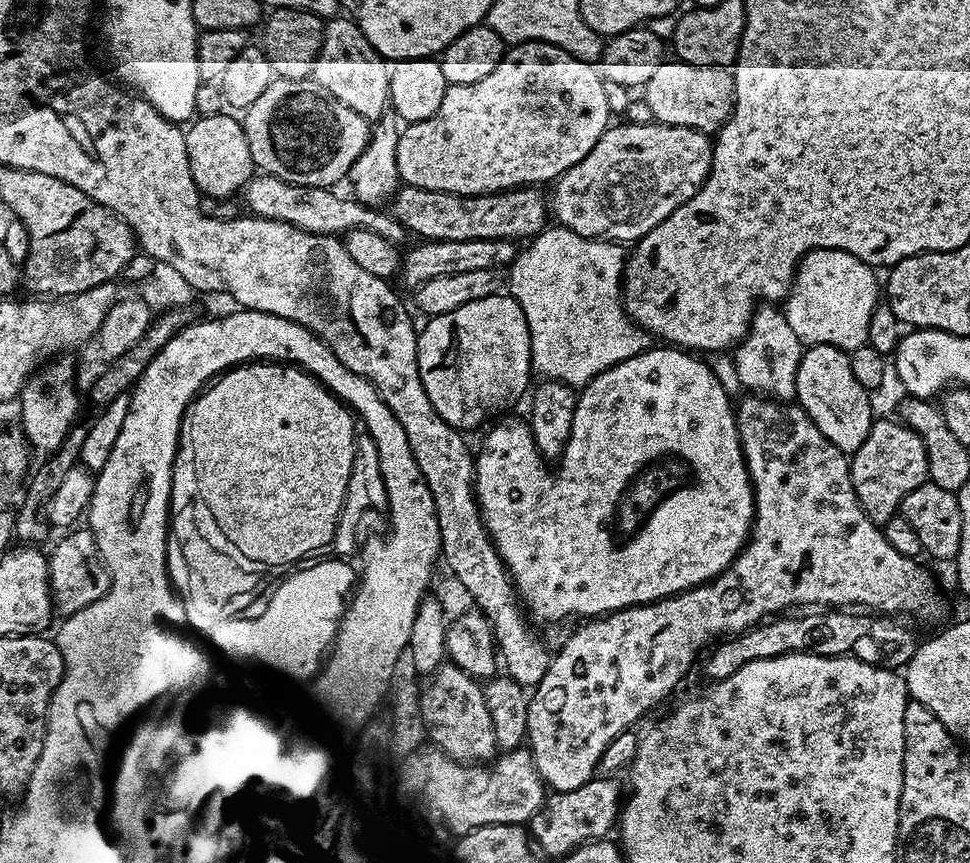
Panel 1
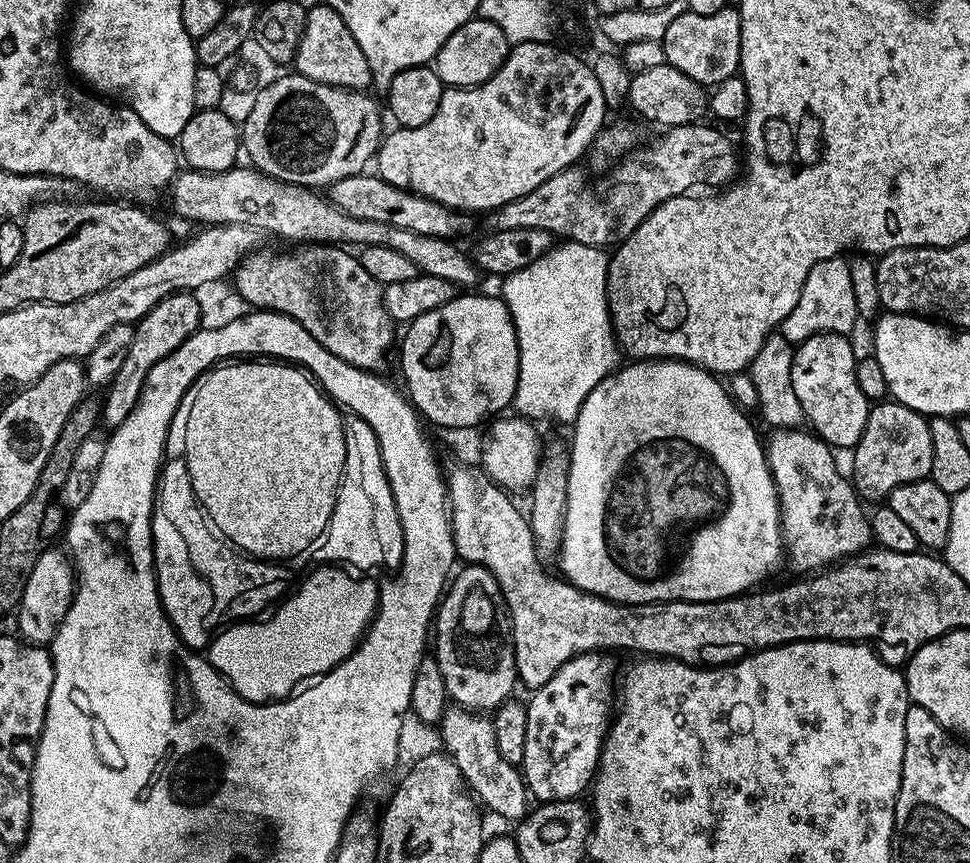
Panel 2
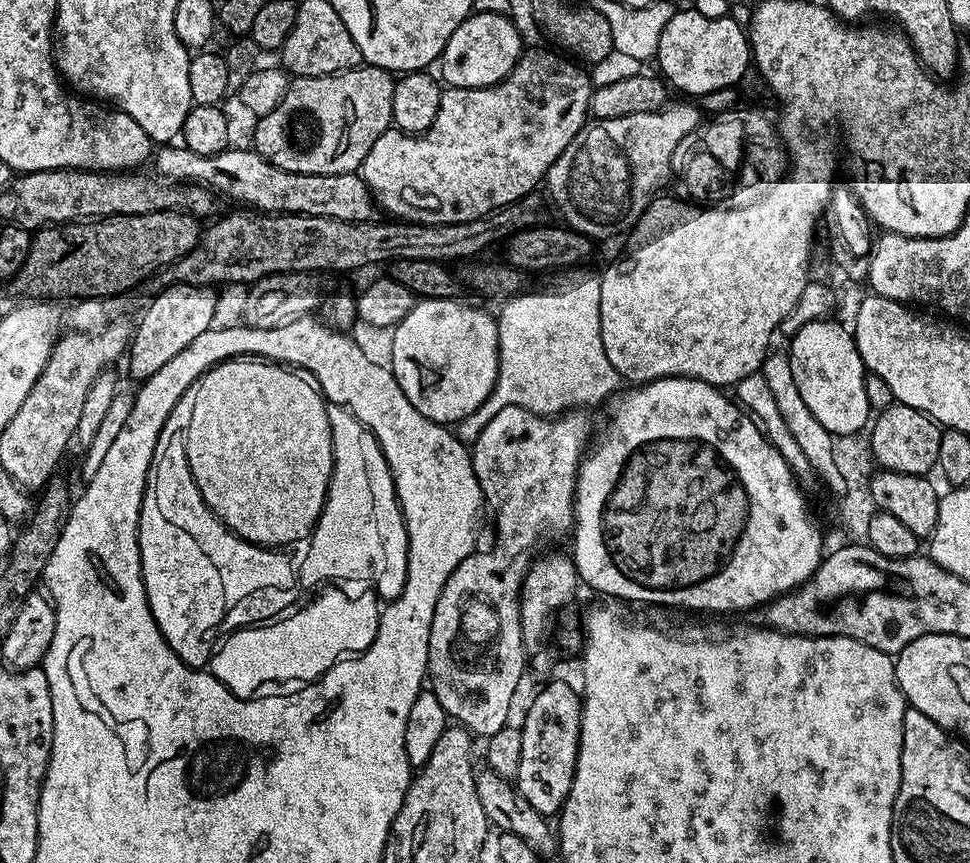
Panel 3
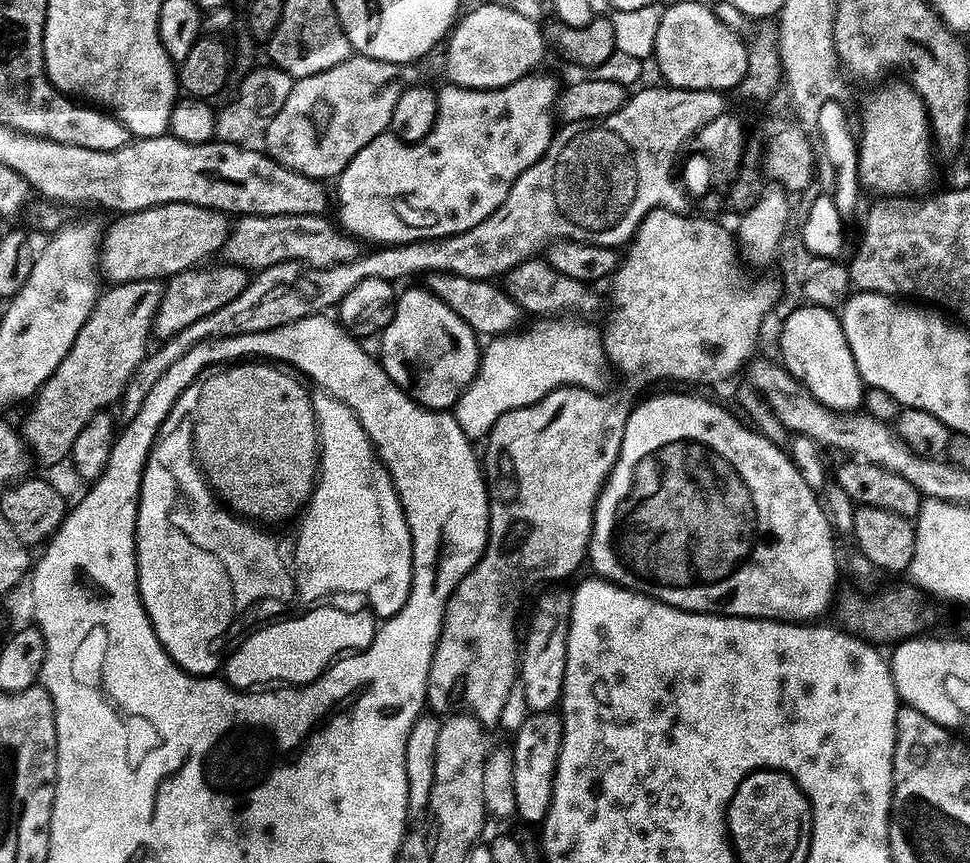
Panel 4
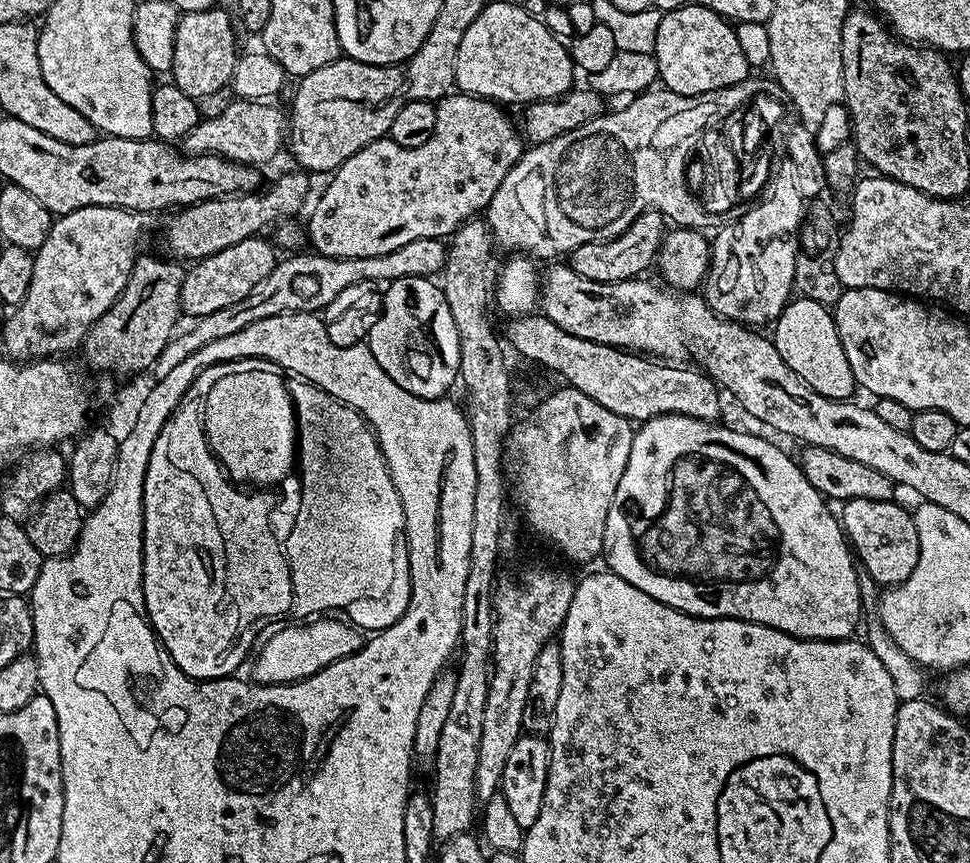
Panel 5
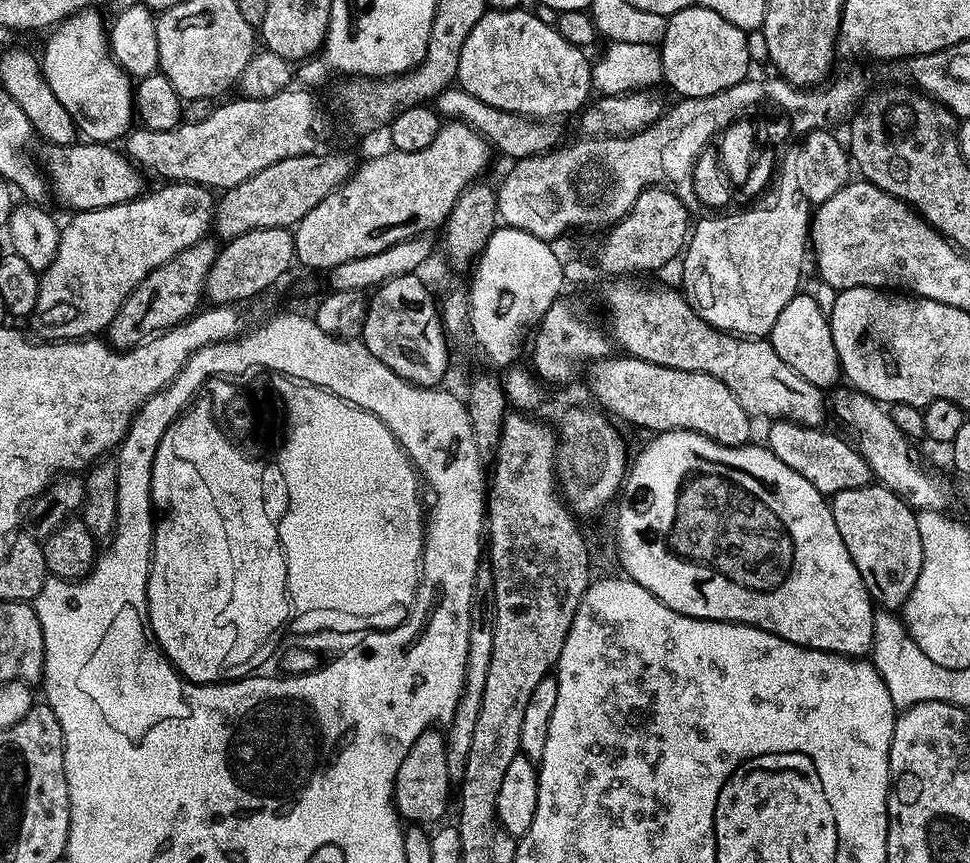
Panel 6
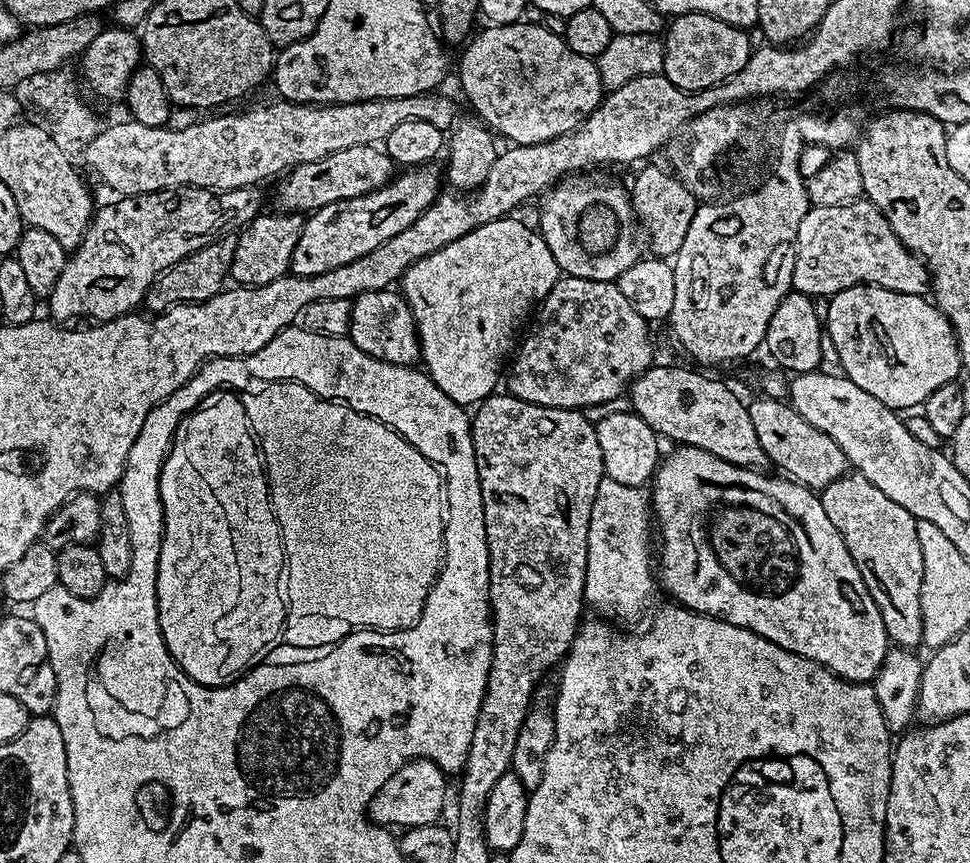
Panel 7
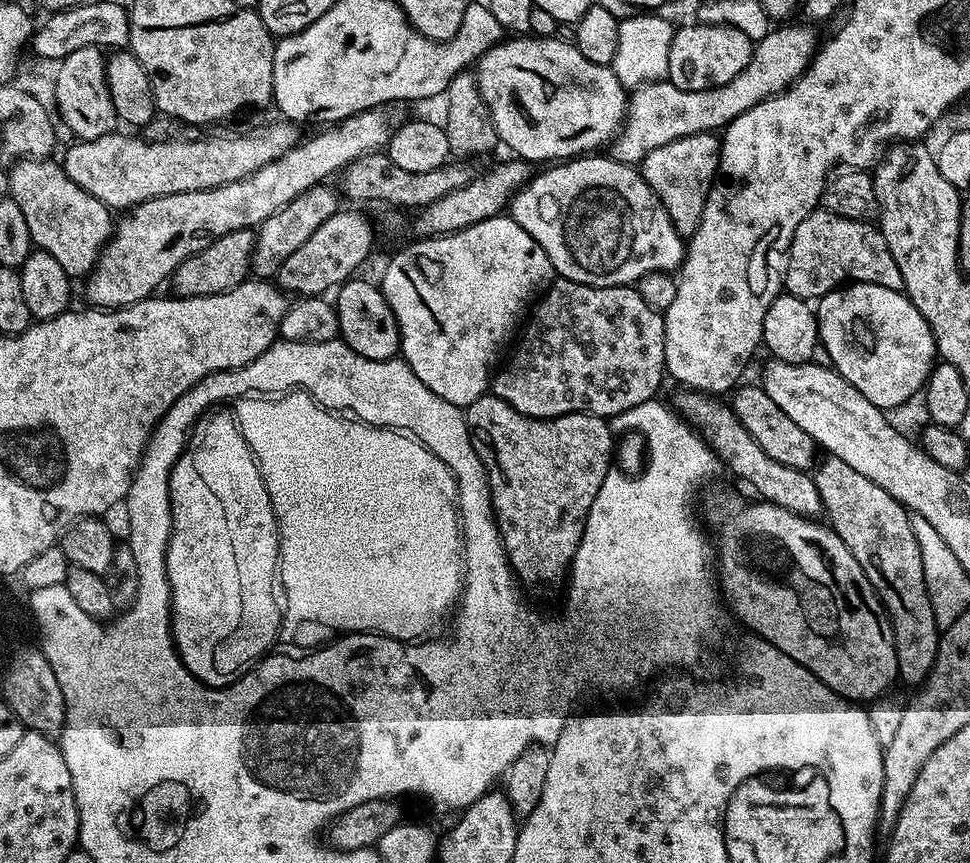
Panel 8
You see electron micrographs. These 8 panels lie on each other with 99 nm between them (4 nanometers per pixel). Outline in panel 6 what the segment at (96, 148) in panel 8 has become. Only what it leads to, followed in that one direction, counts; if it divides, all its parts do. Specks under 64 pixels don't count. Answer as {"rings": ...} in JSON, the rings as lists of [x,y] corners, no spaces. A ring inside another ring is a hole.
{"rings":[[[289,86],[273,97],[261,100],[237,98],[229,104],[216,106],[210,118],[197,124],[181,122],[174,130],[150,130],[140,126],[128,133],[122,148],[141,173],[153,172],[164,182],[187,182],[202,184],[209,190],[227,190],[238,186],[238,182],[246,182],[246,178],[258,174],[258,170],[266,170],[266,166],[282,162],[282,158],[317,151],[316,136],[324,132],[324,112],[308,92],[311,91],[304,86]],[[459,86],[447,88],[441,96],[436,97],[434,107],[445,121],[470,126],[483,140],[487,140],[499,155],[501,152],[502,155],[509,156],[509,161],[512,162],[531,156],[543,156],[544,153],[561,147],[565,139],[564,128],[560,125],[563,123],[534,120],[506,110],[498,110],[498,106],[486,106],[482,98],[474,98],[474,94]]]}

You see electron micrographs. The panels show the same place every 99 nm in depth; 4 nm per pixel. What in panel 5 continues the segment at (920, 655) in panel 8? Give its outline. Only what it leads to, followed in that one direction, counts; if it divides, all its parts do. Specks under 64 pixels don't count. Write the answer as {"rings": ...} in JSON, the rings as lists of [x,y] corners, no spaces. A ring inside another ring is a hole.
{"rings":[[[854,498],[843,501],[839,509],[840,527],[844,529],[848,543],[859,567],[868,571],[867,579],[876,586],[895,586],[906,582],[918,566],[918,530],[909,509],[896,504],[895,499],[874,502],[870,498]]]}

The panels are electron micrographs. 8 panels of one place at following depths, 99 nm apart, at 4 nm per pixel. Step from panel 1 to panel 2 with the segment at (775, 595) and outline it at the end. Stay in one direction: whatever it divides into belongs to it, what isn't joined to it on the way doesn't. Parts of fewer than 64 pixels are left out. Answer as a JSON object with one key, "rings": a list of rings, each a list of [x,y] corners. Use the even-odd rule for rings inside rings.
{"rings":[[[800,426],[775,429],[769,440],[767,437],[766,455],[768,469],[774,478],[776,493],[780,499],[780,530],[784,537],[786,564],[796,571],[793,573],[811,574],[865,551],[872,540],[872,525],[866,512],[864,516],[865,505],[851,479],[838,472],[833,449],[815,432],[803,430]],[[599,651],[578,653],[527,701],[522,773],[529,793],[537,801],[575,800],[583,797],[593,783],[614,712],[612,660],[608,656]]]}

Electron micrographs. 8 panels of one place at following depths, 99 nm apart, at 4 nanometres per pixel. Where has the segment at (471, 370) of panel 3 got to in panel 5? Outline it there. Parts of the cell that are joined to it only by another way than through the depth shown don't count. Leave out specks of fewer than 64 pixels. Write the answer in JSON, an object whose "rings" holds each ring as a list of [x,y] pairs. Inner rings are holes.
{"rings":[[[411,276],[391,281],[383,289],[384,306],[380,317],[369,330],[366,343],[370,354],[378,358],[378,366],[402,386],[402,390],[410,390],[418,398],[439,400],[447,397],[452,383],[457,383],[460,375],[460,339],[458,326],[454,326],[454,314],[450,314],[450,306],[444,297],[444,289],[435,279],[426,276]]]}

